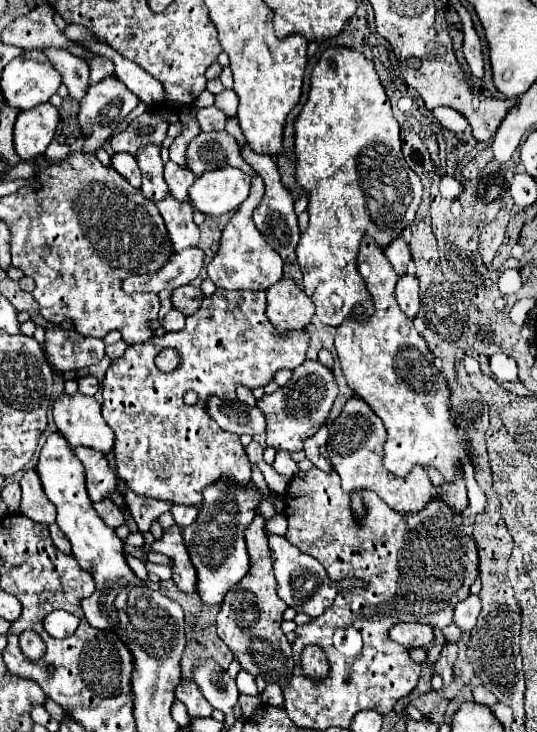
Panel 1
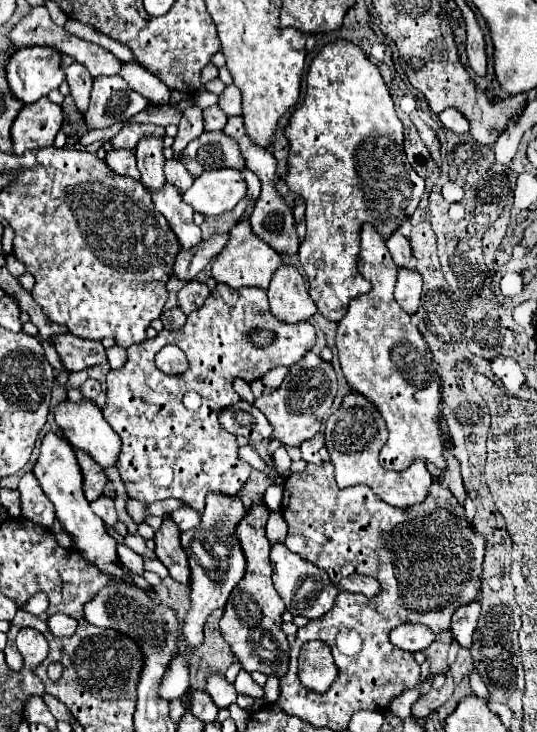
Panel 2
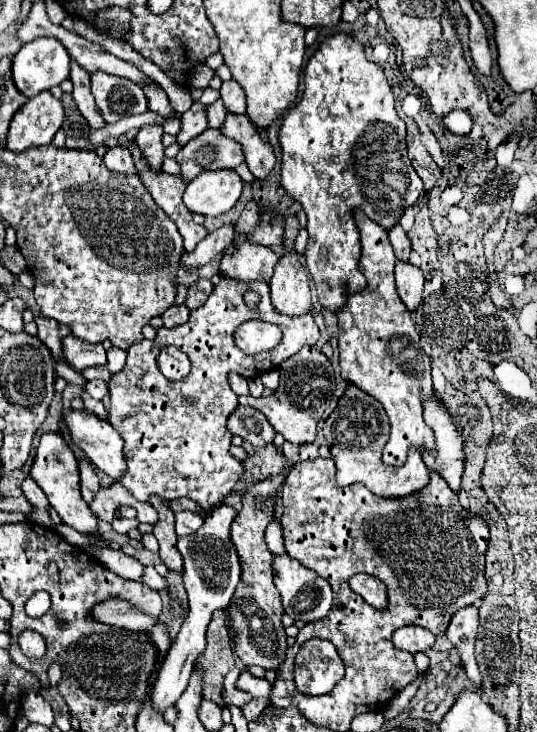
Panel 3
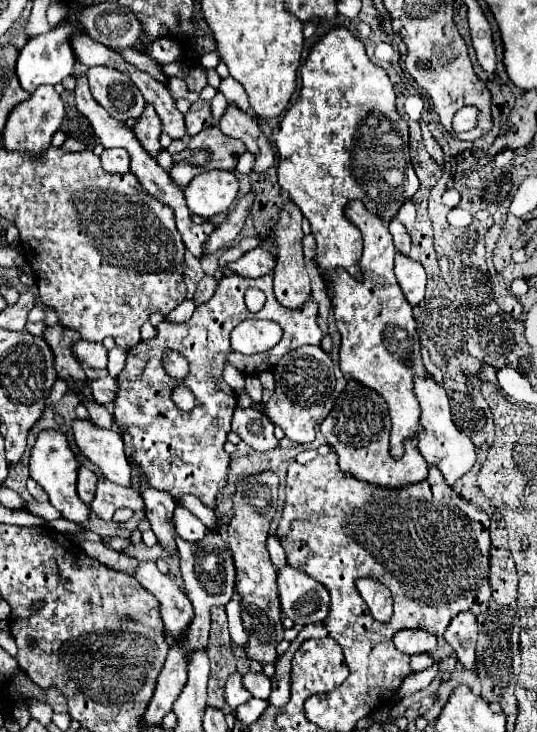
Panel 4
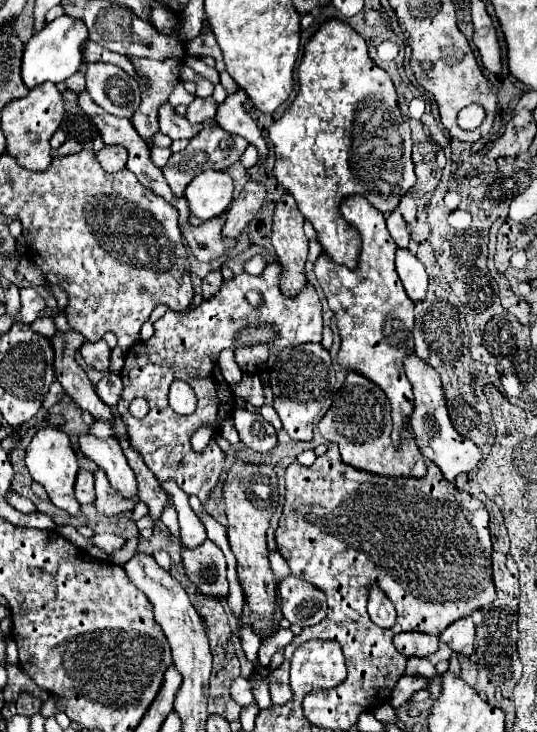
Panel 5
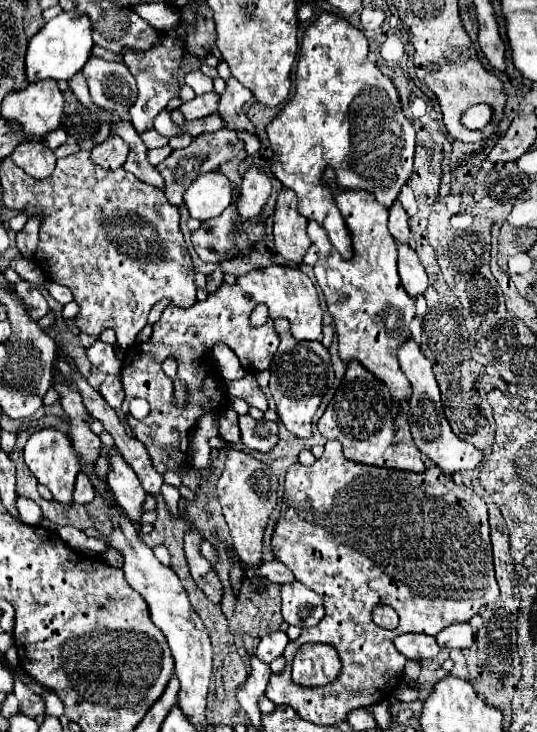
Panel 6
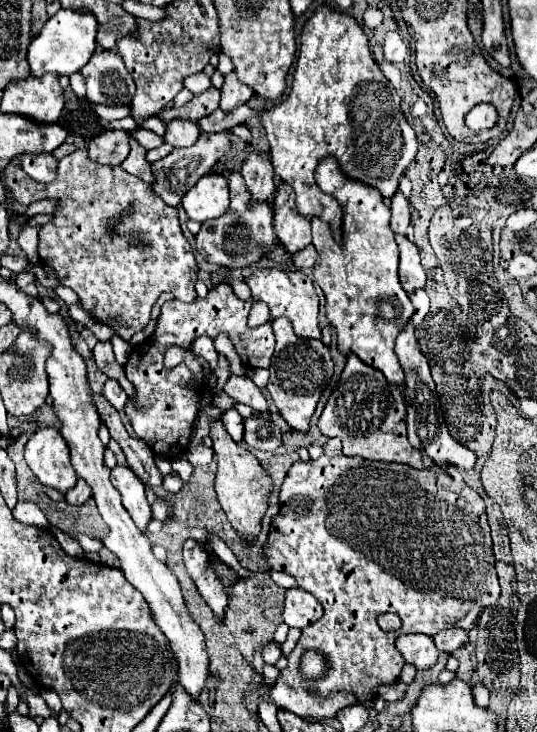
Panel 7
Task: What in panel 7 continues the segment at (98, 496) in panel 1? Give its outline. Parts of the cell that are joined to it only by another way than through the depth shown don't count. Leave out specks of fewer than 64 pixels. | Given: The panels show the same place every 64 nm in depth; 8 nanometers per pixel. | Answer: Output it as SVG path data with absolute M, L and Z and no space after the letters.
M78 478L76 486L66 494L66 500L68 500L70 504L84 504L84 502L90 500L90 498L92 498L92 488L90 488L82 478Z

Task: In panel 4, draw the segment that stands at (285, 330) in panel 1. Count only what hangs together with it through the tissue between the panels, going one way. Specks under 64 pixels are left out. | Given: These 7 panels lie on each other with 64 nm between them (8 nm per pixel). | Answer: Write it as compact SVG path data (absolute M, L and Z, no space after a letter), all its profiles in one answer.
M288 200L284 208L280 210L280 220L274 228L274 242L278 246L278 258L274 268L274 294L276 294L276 300L288 310L302 308L302 304L306 304L310 298L310 278L304 268L304 254L300 246L300 240L304 236L300 222L302 222L302 212L292 200Z

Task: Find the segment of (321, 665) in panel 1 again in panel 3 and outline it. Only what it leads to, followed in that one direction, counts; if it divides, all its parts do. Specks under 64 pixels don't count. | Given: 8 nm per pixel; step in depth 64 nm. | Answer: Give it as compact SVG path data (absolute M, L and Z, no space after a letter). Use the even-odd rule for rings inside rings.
M312 638L302 644L296 656L294 680L304 694L324 694L334 688L342 678L342 660L332 642L322 638ZM330 648L330 656L326 654Z

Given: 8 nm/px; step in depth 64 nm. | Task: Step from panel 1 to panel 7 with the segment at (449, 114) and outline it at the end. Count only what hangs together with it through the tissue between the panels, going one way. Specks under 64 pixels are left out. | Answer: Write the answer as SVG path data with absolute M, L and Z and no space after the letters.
M480 104L480 106L474 106L468 114L466 114L466 126L474 132L480 132L480 130L486 130L486 128L492 128L496 124L496 108L492 104Z

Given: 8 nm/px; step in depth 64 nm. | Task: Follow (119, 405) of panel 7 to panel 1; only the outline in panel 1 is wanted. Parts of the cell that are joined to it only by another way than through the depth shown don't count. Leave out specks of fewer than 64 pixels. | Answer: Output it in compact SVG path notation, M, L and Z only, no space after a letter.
M86 374L86 376L80 376L78 378L78 390L86 396L94 396L98 392L98 380L92 376L92 374Z

